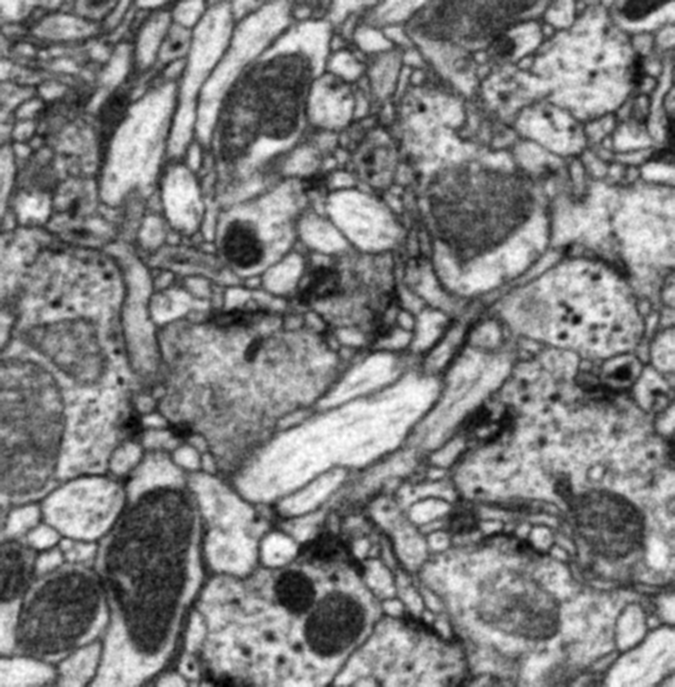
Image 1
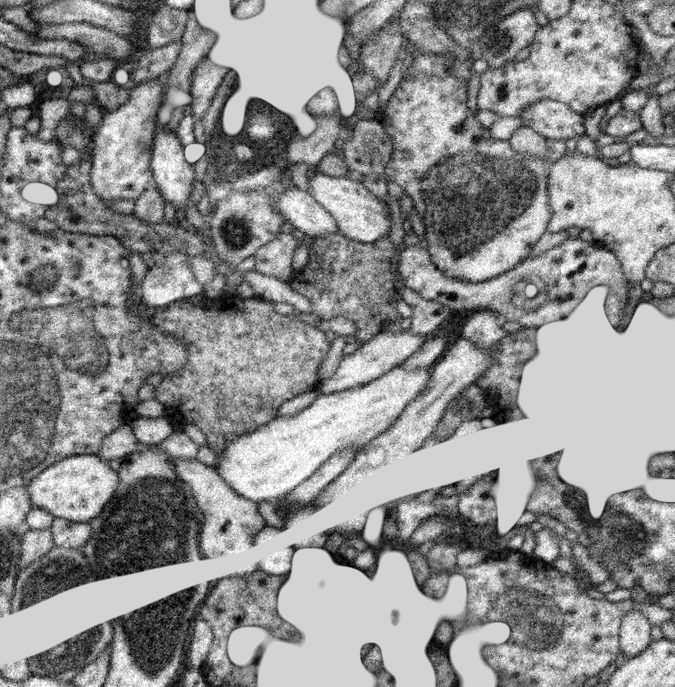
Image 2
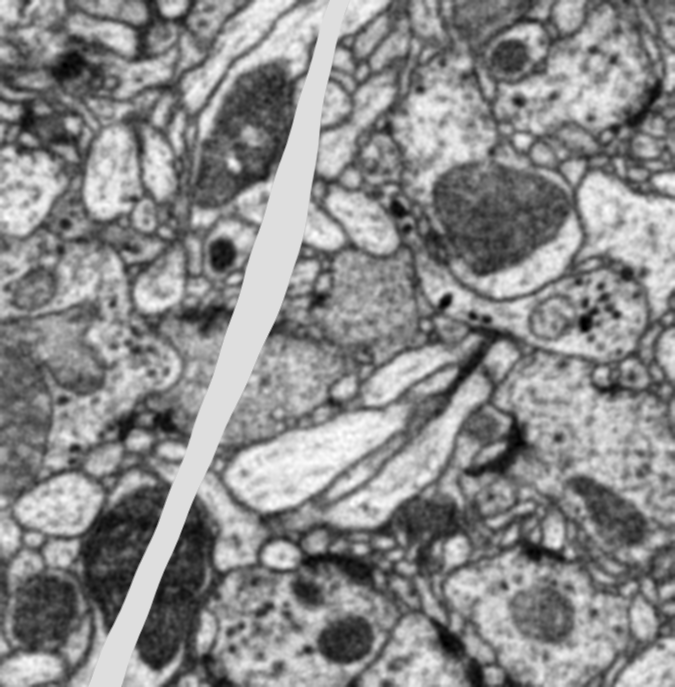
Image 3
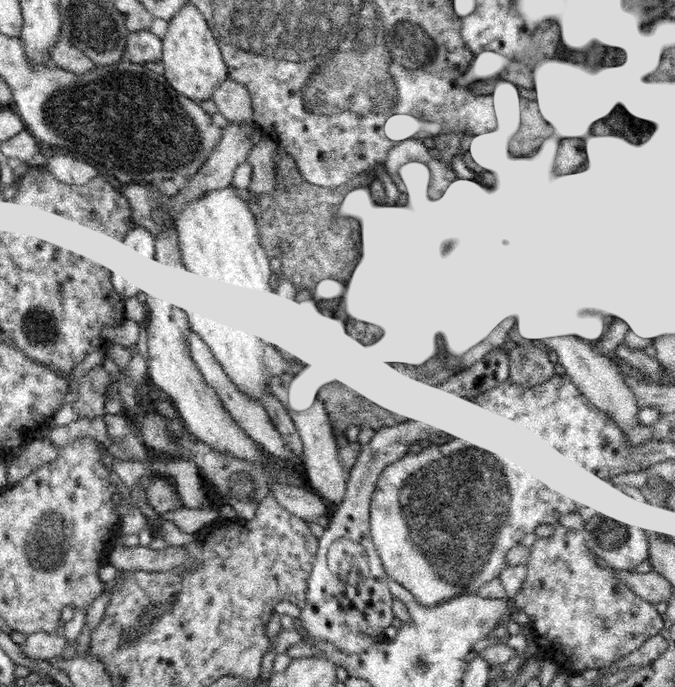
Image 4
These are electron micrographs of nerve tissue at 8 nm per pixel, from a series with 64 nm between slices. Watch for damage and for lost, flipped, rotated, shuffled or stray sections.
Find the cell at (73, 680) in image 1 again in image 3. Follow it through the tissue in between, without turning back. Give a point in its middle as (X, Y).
(74, 648)

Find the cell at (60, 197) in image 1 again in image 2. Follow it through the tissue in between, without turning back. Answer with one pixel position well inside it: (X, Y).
(76, 208)

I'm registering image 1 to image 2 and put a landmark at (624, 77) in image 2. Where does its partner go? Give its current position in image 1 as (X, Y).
(628, 90)

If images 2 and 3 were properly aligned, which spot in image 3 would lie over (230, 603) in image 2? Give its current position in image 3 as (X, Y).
(232, 597)

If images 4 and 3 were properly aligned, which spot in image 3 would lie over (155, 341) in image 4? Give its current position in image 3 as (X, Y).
(345, 526)

